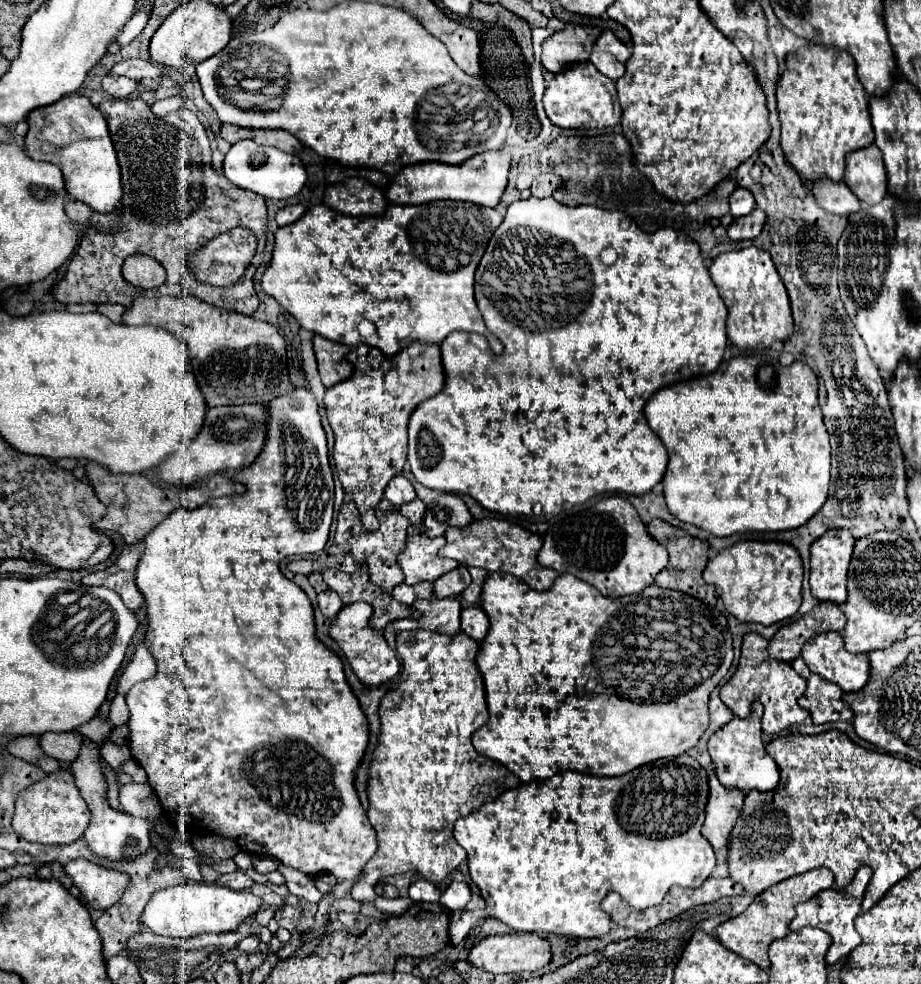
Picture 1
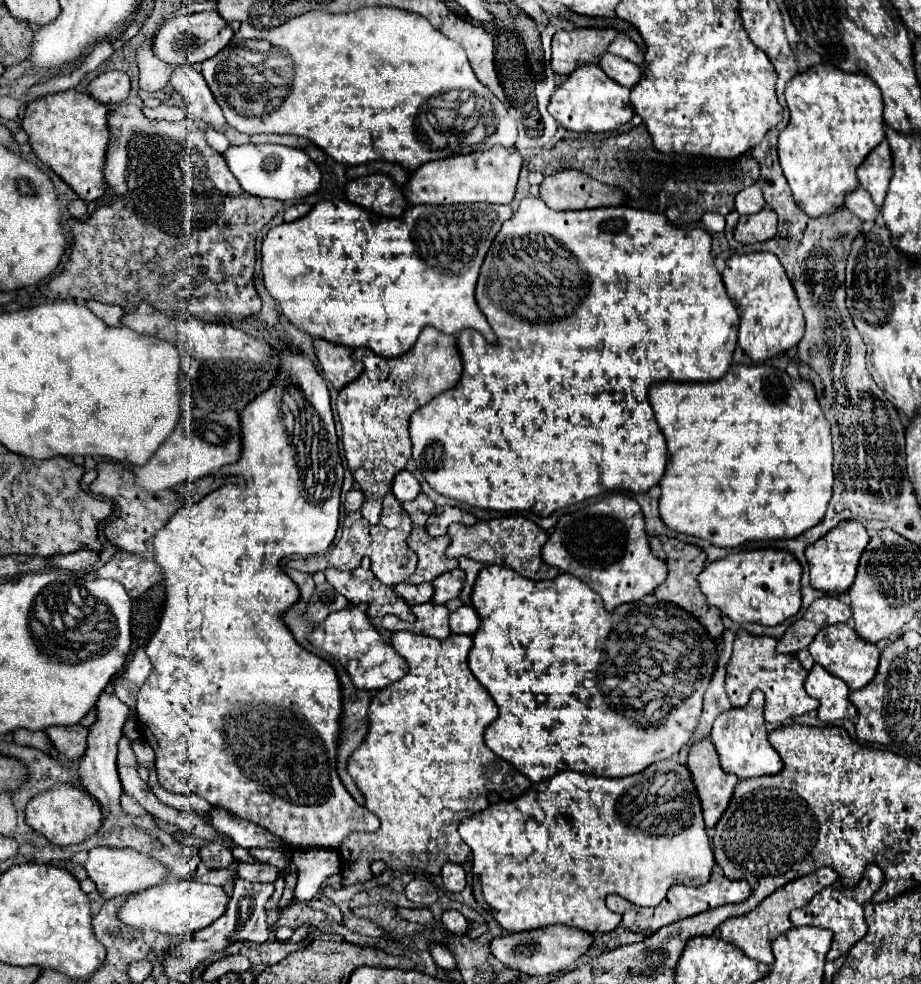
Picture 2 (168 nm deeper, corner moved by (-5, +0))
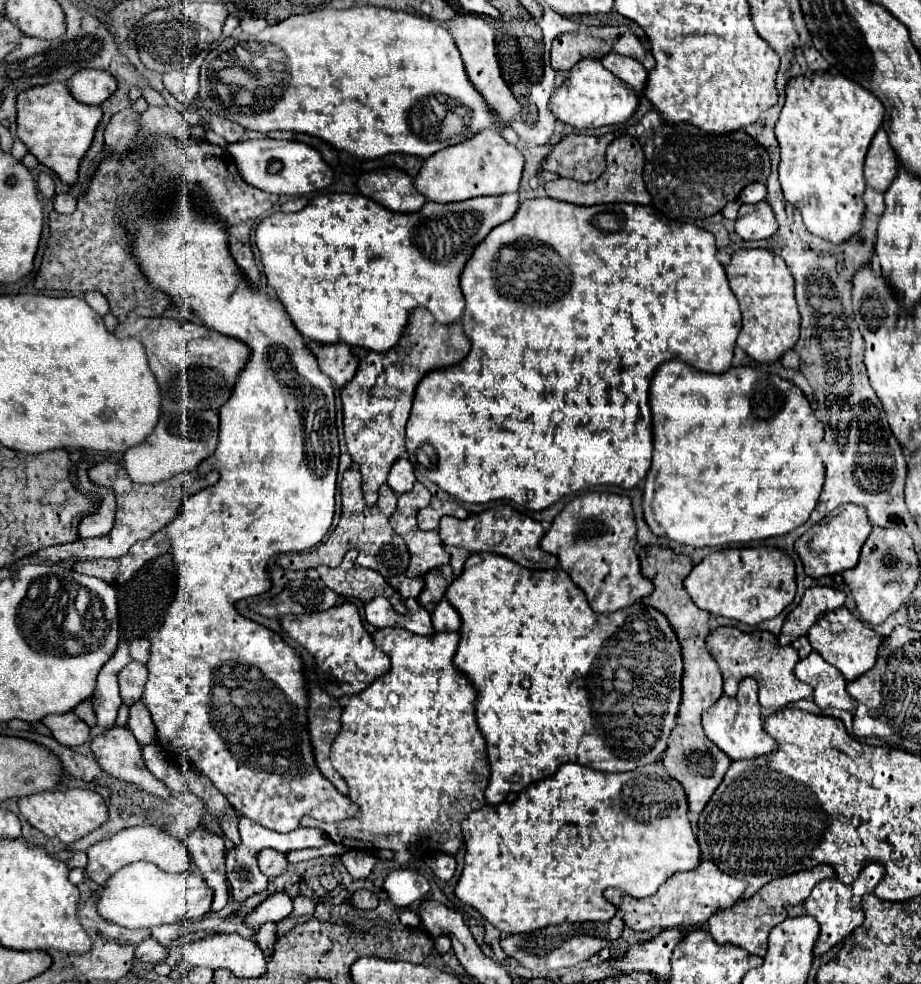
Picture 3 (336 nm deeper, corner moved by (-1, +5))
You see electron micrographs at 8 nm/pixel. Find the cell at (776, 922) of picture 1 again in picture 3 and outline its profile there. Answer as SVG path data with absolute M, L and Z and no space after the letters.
M818 865L818 867L808 869L808 871L800 871L800 873L794 873L794 875L786 875L782 879L774 879L774 881L766 883L764 887L760 887L750 899L736 901L736 905L730 907L730 909L716 911L708 919L708 933L720 945L722 943L732 943L736 947L742 947L742 949L750 951L752 955L764 957L766 947L768 947L766 939L768 939L770 929L788 917L786 915L786 905L788 903L798 905L798 903L806 901L812 887L822 879L834 879L834 869L830 865Z

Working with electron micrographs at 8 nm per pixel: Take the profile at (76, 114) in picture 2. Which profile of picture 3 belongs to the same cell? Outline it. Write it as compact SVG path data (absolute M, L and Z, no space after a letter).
M46 83L30 87L18 95L18 139L28 151L48 169L52 169L62 183L72 185L78 179L78 165L88 151L94 131L102 119L102 109L76 101L64 83Z

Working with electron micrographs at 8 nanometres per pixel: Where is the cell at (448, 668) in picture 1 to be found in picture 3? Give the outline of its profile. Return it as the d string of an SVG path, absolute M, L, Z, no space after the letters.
M400 627L376 629L372 633L374 645L390 657L390 671L350 697L340 717L340 733L330 749L332 767L348 783L348 797L358 805L358 813L342 823L318 823L306 817L302 827L320 829L332 841L356 849L392 849L396 853L394 861L400 865L436 851L448 855L458 851L462 845L460 823L468 813L486 805L484 789L490 781L486 743L474 717L476 693L452 663L458 639L460 635L454 631L420 637Z

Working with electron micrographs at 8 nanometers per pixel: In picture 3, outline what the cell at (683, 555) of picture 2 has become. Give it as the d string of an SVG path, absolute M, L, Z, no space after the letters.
M640 547L638 557L640 557L642 575L654 583L652 595L648 595L642 603L666 615L682 647L682 661L684 661L682 703L678 707L676 725L668 737L668 747L664 751L662 763L666 771L684 787L684 793L688 797L688 811L692 817L696 817L702 813L710 795L716 791L726 769L730 767L728 755L704 735L702 721L700 721L702 709L714 705L722 695L722 675L704 645L704 639L710 633L710 613L698 609L682 585L688 573L692 571L692 563L688 555L676 555L662 547Z

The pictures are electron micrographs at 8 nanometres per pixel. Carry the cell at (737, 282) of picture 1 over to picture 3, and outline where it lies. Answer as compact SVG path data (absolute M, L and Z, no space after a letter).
M740 249L732 255L732 263L726 267L730 287L742 309L742 331L738 335L738 347L744 349L756 363L774 363L786 351L794 349L800 331L800 313L794 299L794 277L788 271L780 255L768 249Z

